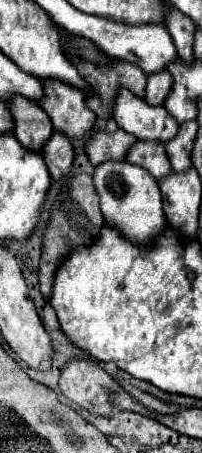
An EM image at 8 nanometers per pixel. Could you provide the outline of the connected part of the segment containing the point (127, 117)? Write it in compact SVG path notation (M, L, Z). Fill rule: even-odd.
M125 89L119 91L117 103L113 107L113 117L123 131L135 135L141 141L167 143L179 131L179 125L173 123L165 107L151 107Z

